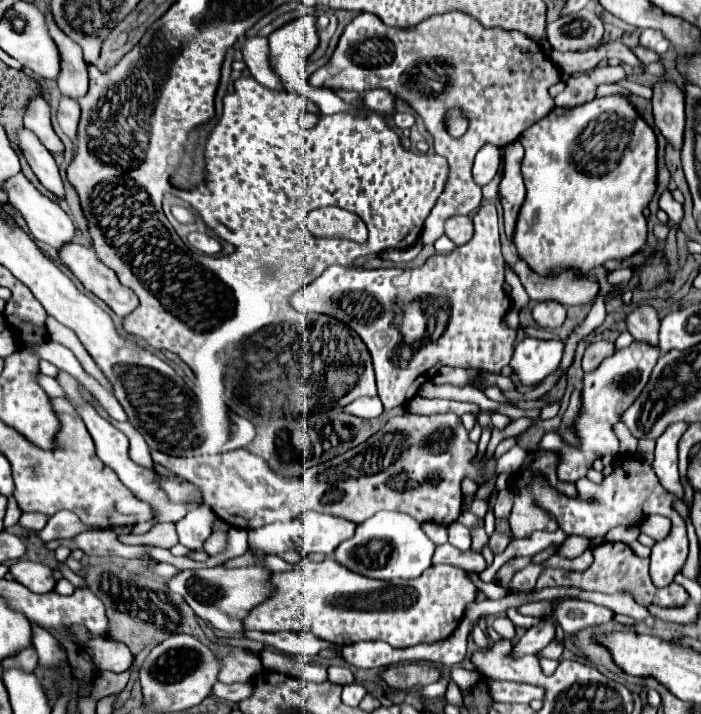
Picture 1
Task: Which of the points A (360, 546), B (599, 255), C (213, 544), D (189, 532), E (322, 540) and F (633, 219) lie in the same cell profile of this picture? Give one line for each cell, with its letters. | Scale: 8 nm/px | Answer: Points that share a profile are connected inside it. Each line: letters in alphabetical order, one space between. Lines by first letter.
A
B F
C
D
E

